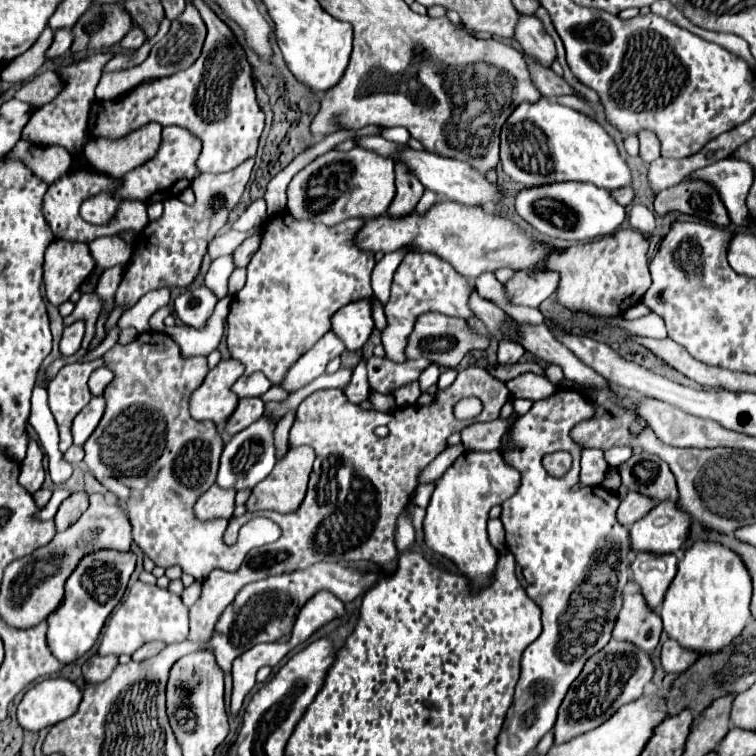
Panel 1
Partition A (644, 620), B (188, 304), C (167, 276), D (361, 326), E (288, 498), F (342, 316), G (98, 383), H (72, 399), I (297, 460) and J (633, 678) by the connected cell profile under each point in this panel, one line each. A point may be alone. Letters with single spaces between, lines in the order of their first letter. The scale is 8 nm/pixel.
A
B
C
D F
E I
G
H
J

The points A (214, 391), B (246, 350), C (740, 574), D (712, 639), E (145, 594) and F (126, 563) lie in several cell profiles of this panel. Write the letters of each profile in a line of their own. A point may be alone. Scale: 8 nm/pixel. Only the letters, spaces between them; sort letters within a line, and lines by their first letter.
A
B
C D
E
F

